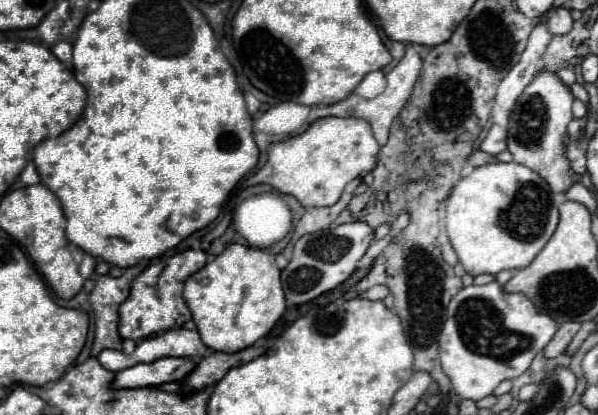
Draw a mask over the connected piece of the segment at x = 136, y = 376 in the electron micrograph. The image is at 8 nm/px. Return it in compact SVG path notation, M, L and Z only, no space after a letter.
M161 358L151 364L135 364L127 370L119 370L111 382L113 390L121 388L147 388L159 386L165 382L177 382L193 370L189 358Z

